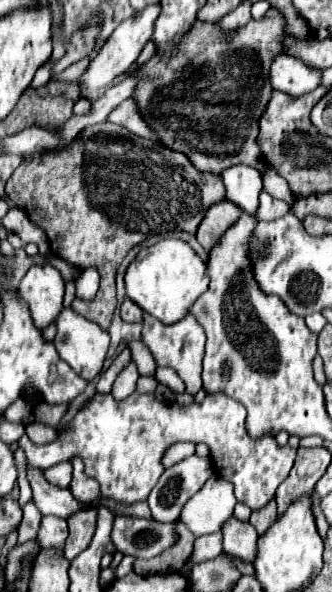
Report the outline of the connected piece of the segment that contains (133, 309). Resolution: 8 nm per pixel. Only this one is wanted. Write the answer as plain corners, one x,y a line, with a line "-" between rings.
125,300
125,302
121,304
121,318
123,318
125,322
141,322
141,320
143,320
143,310
141,310
137,304

